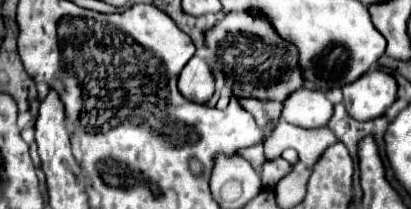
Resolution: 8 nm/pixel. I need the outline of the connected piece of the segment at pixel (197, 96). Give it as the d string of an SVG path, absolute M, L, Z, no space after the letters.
M193 57L179 75L179 91L195 103L207 103L213 95L213 73L201 57Z

